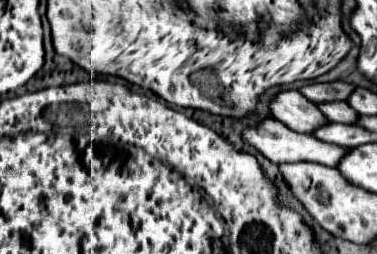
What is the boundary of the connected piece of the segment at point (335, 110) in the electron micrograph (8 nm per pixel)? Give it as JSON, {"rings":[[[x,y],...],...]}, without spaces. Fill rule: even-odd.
{"rings":[[[324,102],[324,104],[318,104],[318,108],[328,122],[354,124],[354,120],[358,118],[358,114],[346,102]]]}

